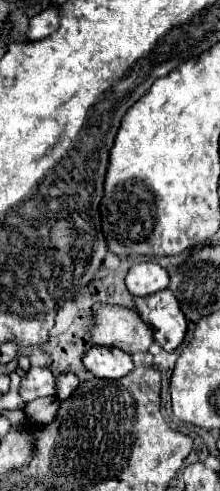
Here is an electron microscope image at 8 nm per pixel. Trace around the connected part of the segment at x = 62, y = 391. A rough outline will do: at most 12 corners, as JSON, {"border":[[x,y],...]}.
{"border":[[75,373],[57,375],[59,401],[67,399],[77,385]]}

